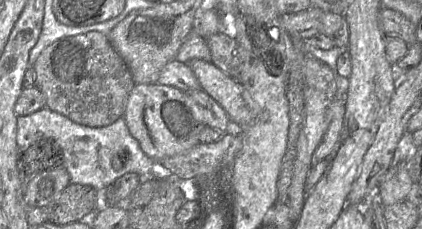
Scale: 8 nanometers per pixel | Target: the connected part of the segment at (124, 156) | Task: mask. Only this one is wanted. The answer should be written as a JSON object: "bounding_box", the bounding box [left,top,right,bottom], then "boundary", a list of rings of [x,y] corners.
{"bounding_box":[16,107,157,193],"boundary":[[[48,107],[26,116],[17,116],[16,142],[19,151],[25,151],[32,144],[42,139],[56,142],[62,150],[62,166],[66,168],[71,183],[89,185],[102,193],[117,178],[126,173],[135,173],[140,177],[152,177],[157,170],[157,164],[141,149],[138,141],[130,134],[123,117],[111,125],[99,128],[91,128],[79,125],[64,115],[50,110]]]}

